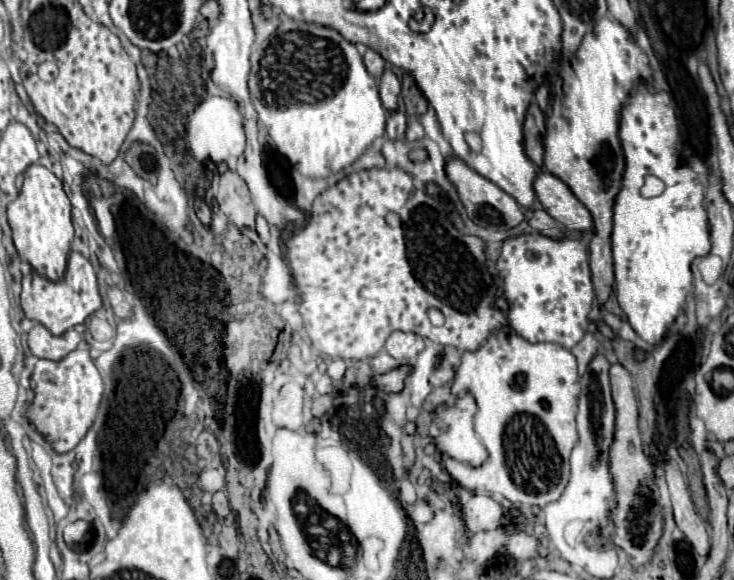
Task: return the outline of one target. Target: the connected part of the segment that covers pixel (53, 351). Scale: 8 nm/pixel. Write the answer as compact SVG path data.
M36 324L28 332L28 348L34 356L38 358L48 358L48 360L62 360L66 354L78 348L82 336L76 330L68 330L62 336L54 336L48 328L42 324Z

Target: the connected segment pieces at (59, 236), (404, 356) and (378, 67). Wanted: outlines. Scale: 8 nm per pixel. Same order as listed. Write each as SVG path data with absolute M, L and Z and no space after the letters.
M32 164L24 172L24 184L16 200L8 204L8 222L14 236L14 246L24 262L32 266L40 276L58 282L62 280L68 264L70 244L74 240L72 226L72 206L62 188L62 182L54 176L52 170Z
M392 332L386 340L386 352L396 360L412 360L424 350L424 338L410 332Z
M366 50L364 52L364 66L366 66L366 70L374 76L374 78L380 78L380 74L382 74L382 70L384 70L384 58L378 54L378 52L374 52L374 50Z

